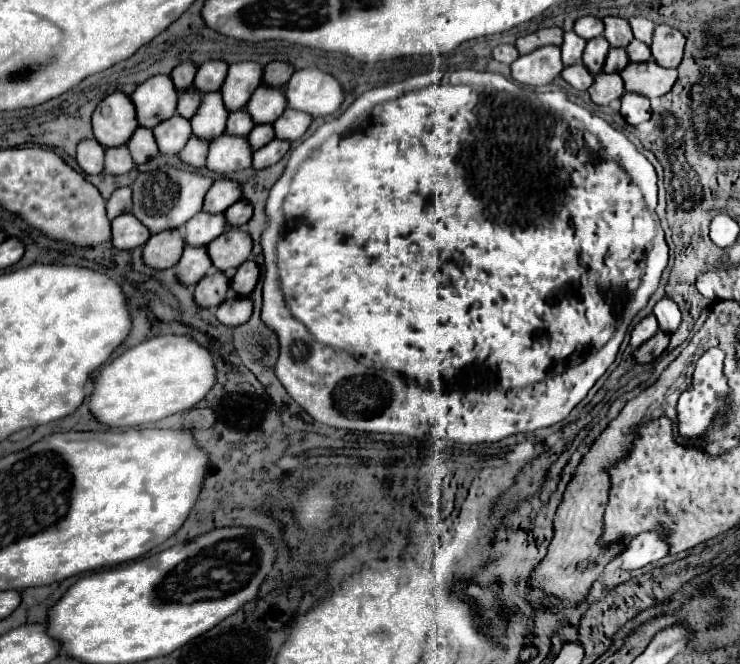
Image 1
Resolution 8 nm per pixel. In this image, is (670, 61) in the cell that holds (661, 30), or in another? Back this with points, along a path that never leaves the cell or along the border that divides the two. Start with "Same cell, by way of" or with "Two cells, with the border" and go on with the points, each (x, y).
Same cell, by way of (663, 44)

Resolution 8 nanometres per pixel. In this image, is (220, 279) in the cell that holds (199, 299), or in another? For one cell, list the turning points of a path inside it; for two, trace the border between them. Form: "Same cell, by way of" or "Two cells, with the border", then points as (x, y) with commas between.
Same cell, by way of (209, 289)

